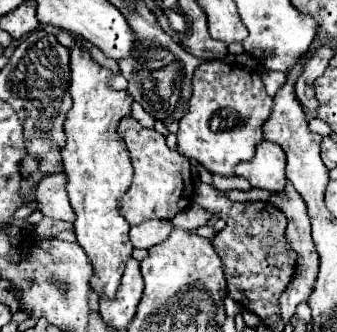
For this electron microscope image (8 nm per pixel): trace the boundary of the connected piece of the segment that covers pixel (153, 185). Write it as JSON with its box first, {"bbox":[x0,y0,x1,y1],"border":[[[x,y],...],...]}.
{"bbox":[118,117,194,225],"border":[[[124,117],[118,125],[118,135],[128,147],[134,167],[134,179],[130,189],[118,201],[118,211],[130,225],[138,225],[148,219],[172,219],[192,203],[194,183],[190,175],[190,161],[178,155],[166,145],[164,135],[154,129],[142,127],[134,117]]]}

